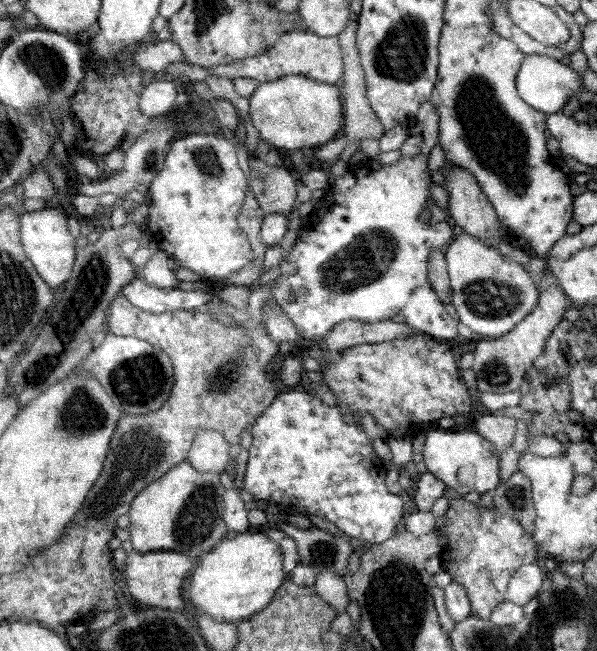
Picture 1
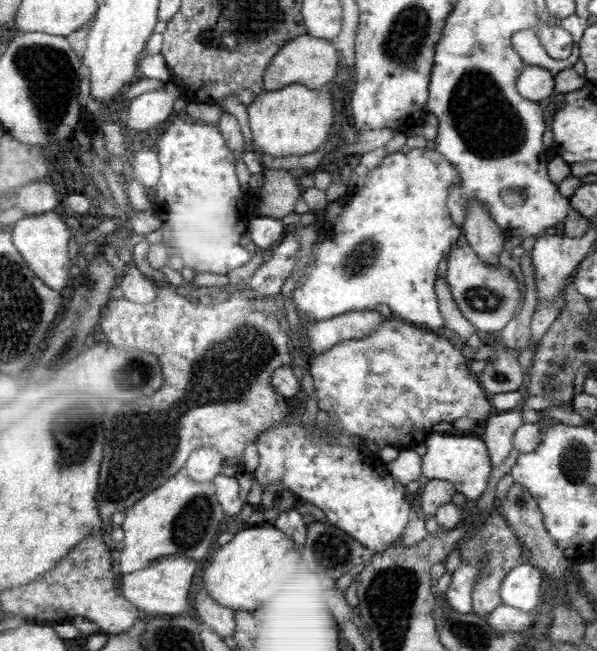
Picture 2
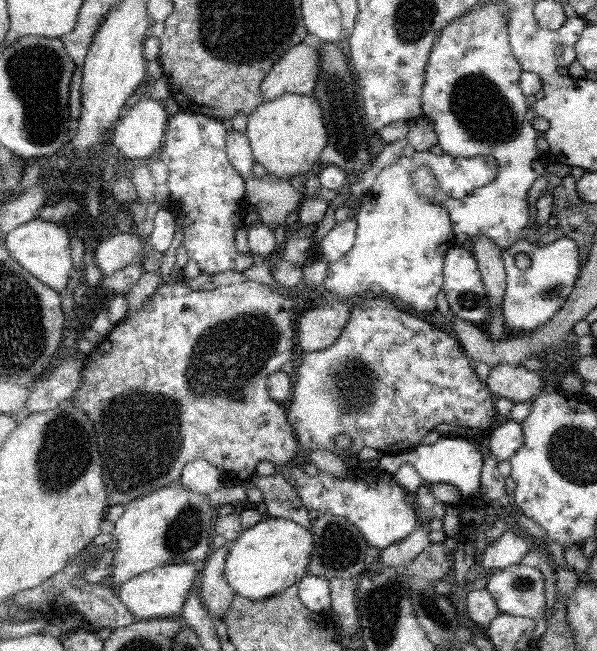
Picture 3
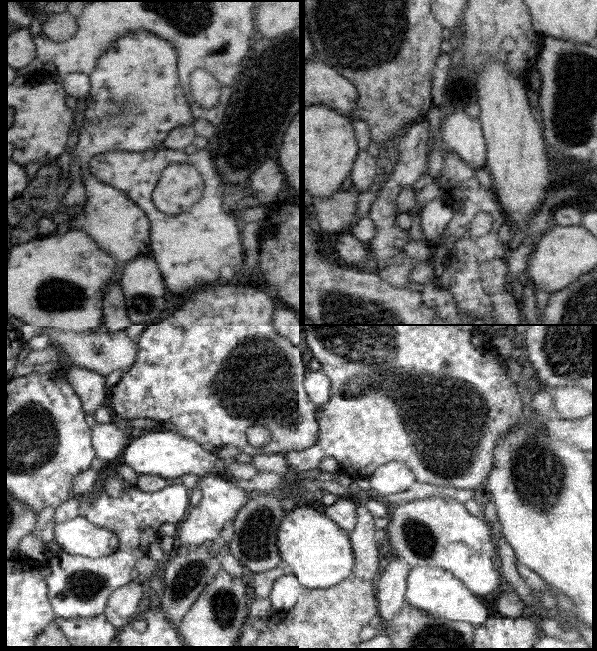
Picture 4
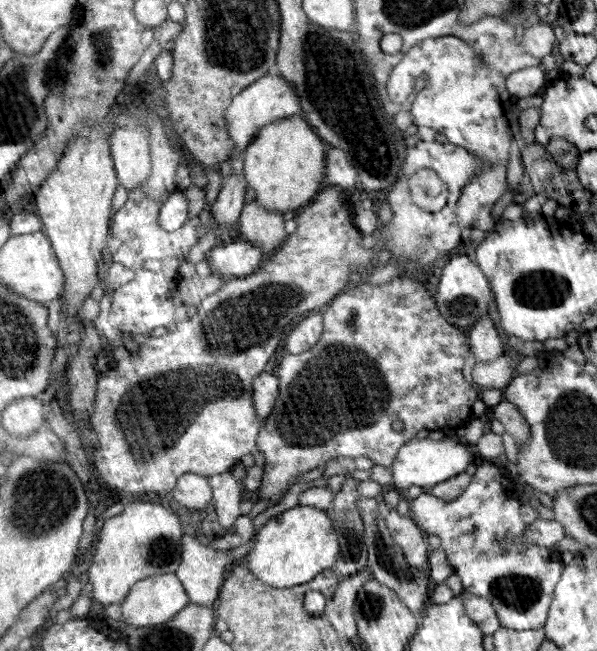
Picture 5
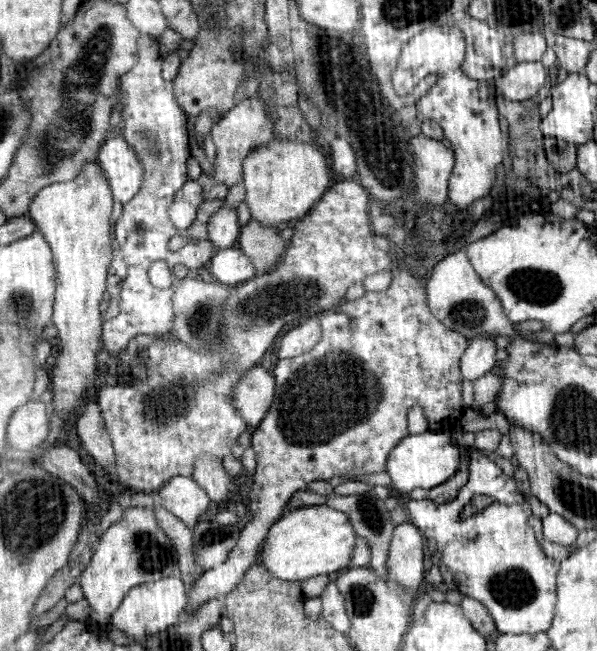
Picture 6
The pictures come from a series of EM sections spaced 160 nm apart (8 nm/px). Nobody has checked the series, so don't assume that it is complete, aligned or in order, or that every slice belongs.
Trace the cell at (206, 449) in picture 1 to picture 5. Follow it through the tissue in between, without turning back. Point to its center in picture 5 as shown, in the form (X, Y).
(193, 492)

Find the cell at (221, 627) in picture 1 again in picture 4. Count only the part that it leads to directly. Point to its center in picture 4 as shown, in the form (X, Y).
(365, 565)

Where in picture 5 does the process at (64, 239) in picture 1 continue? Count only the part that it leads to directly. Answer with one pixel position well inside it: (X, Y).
(27, 264)

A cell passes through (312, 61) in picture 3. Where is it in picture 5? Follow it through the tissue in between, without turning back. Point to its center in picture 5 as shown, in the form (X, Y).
(271, 99)

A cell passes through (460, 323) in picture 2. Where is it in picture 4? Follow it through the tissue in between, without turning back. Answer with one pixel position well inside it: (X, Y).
(104, 353)

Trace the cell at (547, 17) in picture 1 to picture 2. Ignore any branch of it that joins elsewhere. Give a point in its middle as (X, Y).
(492, 136)

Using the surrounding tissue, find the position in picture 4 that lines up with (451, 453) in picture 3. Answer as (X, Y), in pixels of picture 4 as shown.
(151, 447)

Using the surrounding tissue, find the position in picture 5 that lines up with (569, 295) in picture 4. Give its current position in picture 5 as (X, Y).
(33, 297)

